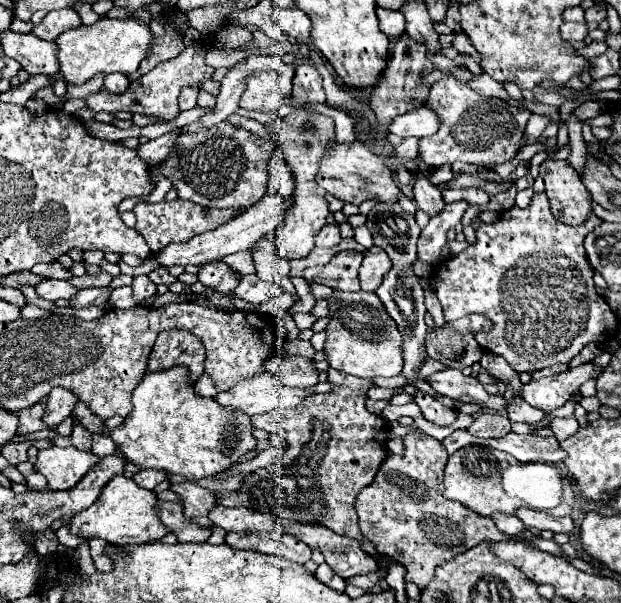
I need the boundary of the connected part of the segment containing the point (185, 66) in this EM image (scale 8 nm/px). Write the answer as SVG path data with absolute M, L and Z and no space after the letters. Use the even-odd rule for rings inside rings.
M192 45L192 47L186 47L178 57L170 59L170 61L162 61L158 63L150 73L142 75L140 79L132 81L130 87L120 93L120 95L114 95L114 93L108 93L104 89L92 93L86 97L86 105L94 111L130 111L130 113L144 113L144 115L154 115L158 121L170 121L174 119L180 111L178 111L178 93L184 89L184 87L198 87L200 81L204 79L212 79L212 73L214 73L214 67L206 65L204 61L204 51L206 47L204 45Z

